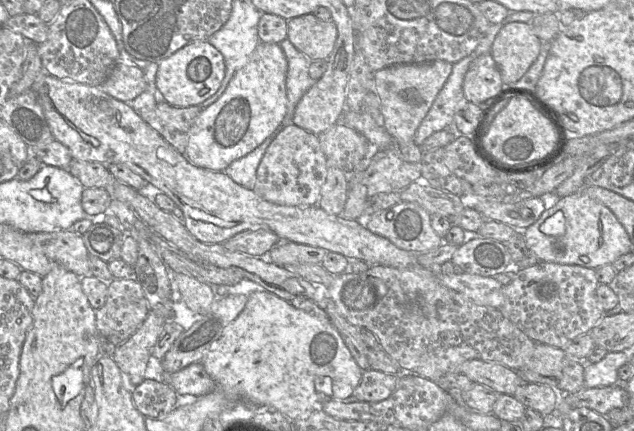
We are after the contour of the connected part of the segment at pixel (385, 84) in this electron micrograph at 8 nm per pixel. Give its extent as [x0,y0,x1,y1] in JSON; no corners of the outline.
[374,60,453,162]

